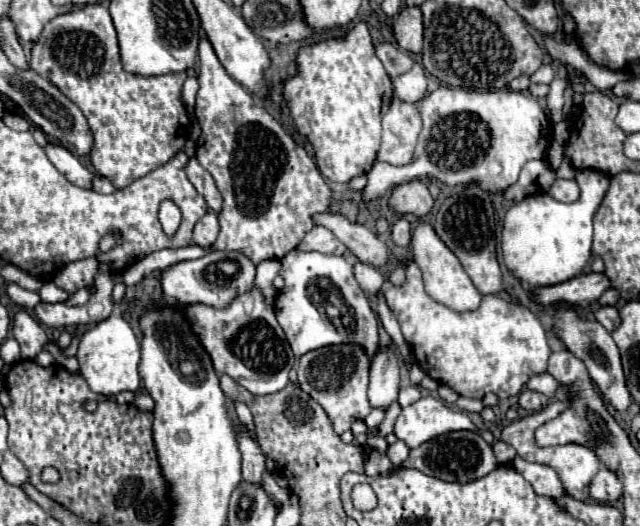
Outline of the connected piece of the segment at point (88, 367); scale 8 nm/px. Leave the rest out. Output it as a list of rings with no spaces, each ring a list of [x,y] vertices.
[[[113,290],[113,312],[107,320],[99,322],[97,326],[85,330],[79,350],[77,350],[77,360],[81,368],[81,376],[89,384],[89,388],[97,394],[109,396],[109,394],[119,394],[123,390],[135,392],[141,386],[141,378],[137,372],[139,364],[139,342],[137,336],[133,334],[131,326],[123,318],[123,290]]]

